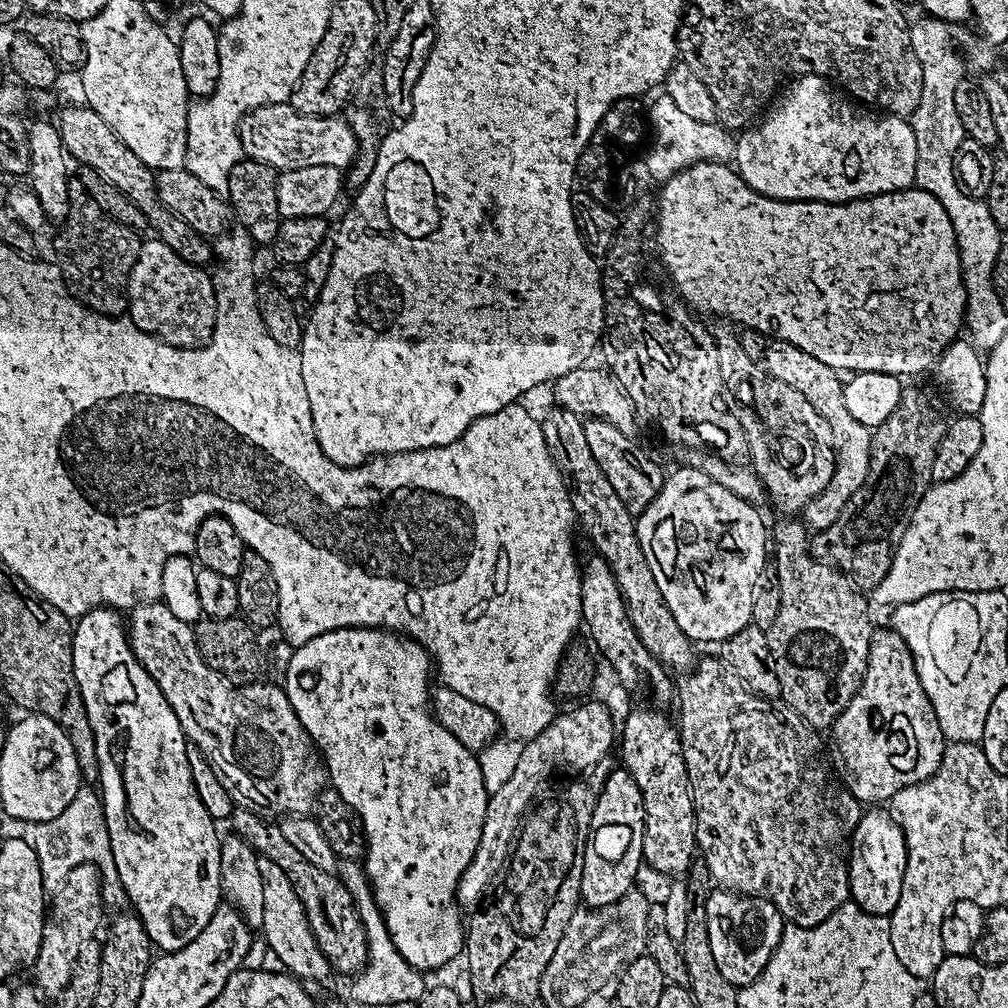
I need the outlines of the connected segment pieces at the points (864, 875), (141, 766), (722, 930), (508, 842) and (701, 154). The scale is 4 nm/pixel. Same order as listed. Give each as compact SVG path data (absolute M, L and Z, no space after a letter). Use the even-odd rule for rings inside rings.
M872 806L863 813L850 841L848 857L848 890L851 903L857 904L875 916L891 917L894 906L898 906L898 898L902 898L902 878L906 870L906 838L896 817L884 806Z
M107 606L91 608L85 616L79 617L72 630L72 653L74 678L78 678L86 714L94 730L100 767L98 791L104 801L104 821L118 878L124 887L127 903L144 924L149 941L164 952L176 952L202 934L206 922L210 922L217 906L222 903L221 837L216 836L217 825L212 816L206 814L198 790L194 790L194 778L186 758L189 741L162 690L158 690L154 678L150 678L134 658L119 611Z
M735 890L719 891L710 893L708 900L703 901L714 962L718 962L718 970L722 970L726 982L737 986L752 984L763 974L784 937L786 921L776 903L767 896L741 894Z
M592 700L589 704L578 705L573 712L563 712L561 711L548 723L542 734L538 734L523 745L514 774L510 774L510 779L502 786L502 790L493 792L488 797L486 818L476 854L468 863L463 875L460 876L460 883L456 886L457 901L465 909L466 907L468 910L475 909L485 899L484 891L491 886L492 879L494 884L501 875L502 869L510 859L510 849L518 835L518 829L537 799L536 791L555 772L587 773L588 769L593 768L598 762L609 759L608 751L611 748L613 751L617 743L618 724L617 721L616 724L612 721L612 712L606 705Z
M660 94L653 102L652 108L650 104L650 144L652 140L652 149L648 152L648 172L657 182L669 180L675 172L680 172L684 168L688 168L691 164L697 164L703 160L718 160L728 162L735 157L737 137L733 135L729 129L723 124L717 122L697 122L695 118L690 118L681 108L677 106L669 96Z

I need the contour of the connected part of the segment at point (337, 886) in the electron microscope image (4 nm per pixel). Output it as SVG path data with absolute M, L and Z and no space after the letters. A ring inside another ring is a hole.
M256 814L237 815L235 831L243 836L251 848L255 848L260 856L270 858L290 878L290 886L294 886L294 894L304 907L304 913L310 924L310 930L318 942L324 957L328 959L329 969L340 972L359 973L368 960L368 939L364 923L360 921L360 911L356 908L357 897L339 880L339 875L332 875L320 870L313 863L298 854L290 843L286 842L285 835L279 829L278 823L270 822L268 818L261 818Z

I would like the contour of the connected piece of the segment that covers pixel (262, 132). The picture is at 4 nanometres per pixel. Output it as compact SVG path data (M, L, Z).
M265 104L247 112L240 120L240 141L244 156L266 162L277 170L302 166L334 166L348 169L356 158L356 139L347 120L335 116L303 116L287 104Z

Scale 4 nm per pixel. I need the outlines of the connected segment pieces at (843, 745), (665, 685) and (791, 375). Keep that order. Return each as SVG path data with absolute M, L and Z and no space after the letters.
M884 626L884 628L877 627L873 631L870 638L870 654L866 658L866 670L864 671L864 677L860 679L860 688L854 694L854 698L850 698L848 705L840 711L840 715L836 717L831 728L832 736L836 739L836 752L840 755L840 764L844 767L844 772L842 771L842 783L845 788L849 788L852 791L852 796L855 800L861 802L867 802L867 800L872 800L868 802L891 801L892 796L898 794L898 790L902 790L906 786L921 784L923 780L929 780L939 770L940 763L944 757L946 741L942 730L938 726L938 718L934 714L934 706L930 702L926 690L922 690L922 682L918 678L918 670L914 666L914 658L910 654L910 650L906 646L904 639L891 626Z
M590 556L590 568L585 567L580 579L580 593L582 594L582 610L581 621L583 622L585 631L587 632L596 646L595 651L602 654L603 658L610 664L614 670L621 686L632 694L644 693L652 684L652 692L656 696L656 700L660 704L669 702L671 696L674 696L674 684L671 684L667 669L646 650L646 646L642 644L642 640L638 638L637 632L632 628L629 622L628 612L625 610L624 599L621 598L621 592L618 590L617 580L613 576L613 572L609 568L609 564L600 556Z
M769 339L765 347L762 368L768 371L765 373L771 379L786 382L788 389L795 395L806 398L809 409L813 413L817 412L822 419L828 420L829 426L832 427L830 443L834 449L834 467L830 482L824 488L828 491L828 496L824 496L824 500L820 500L820 504L815 504L811 500L809 504L812 506L812 512L802 512L807 527L812 530L819 529L825 521L838 518L838 514L842 514L842 506L846 506L846 502L850 502L854 490L858 490L858 486L862 486L862 482L866 482L866 474L870 466L873 429L862 426L862 422L858 422L858 418L854 418L854 414L850 414L850 410L846 410L845 381L842 379L841 373L835 368L826 366L826 362L818 362L818 358L814 358L814 354L806 354L806 350L794 346L794 342Z

